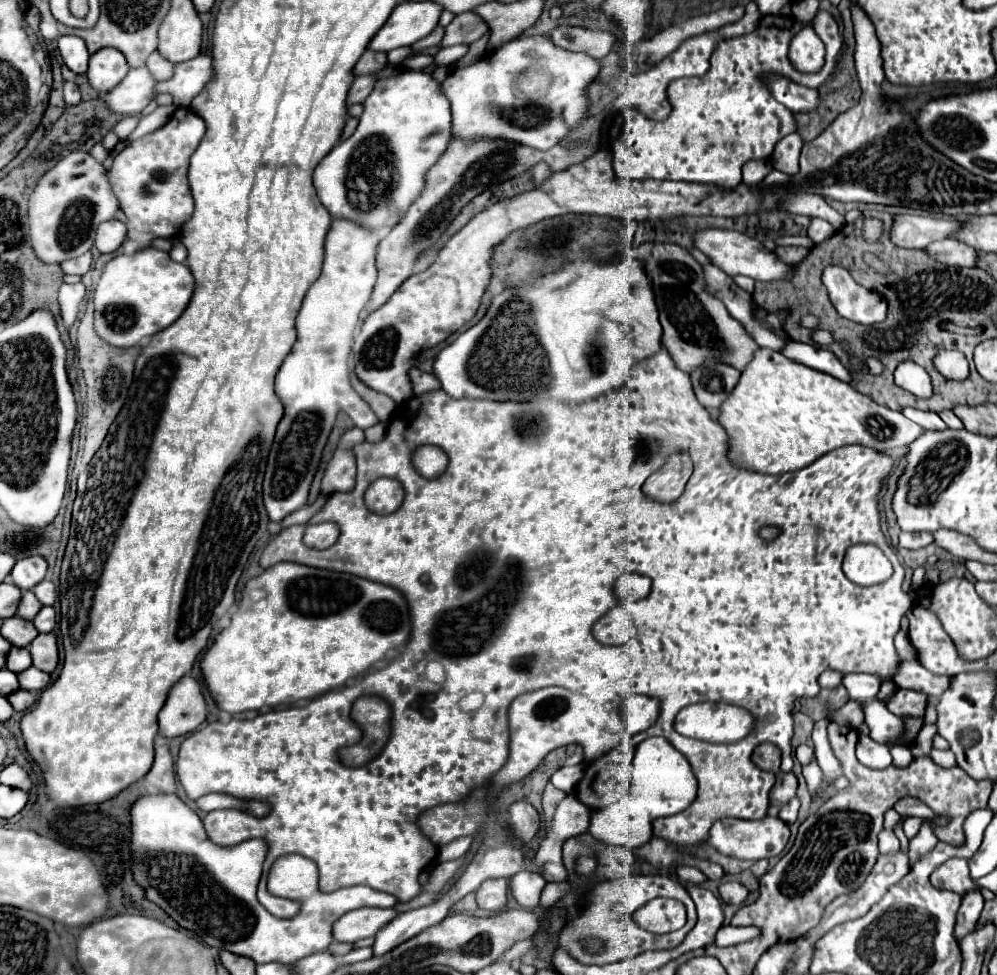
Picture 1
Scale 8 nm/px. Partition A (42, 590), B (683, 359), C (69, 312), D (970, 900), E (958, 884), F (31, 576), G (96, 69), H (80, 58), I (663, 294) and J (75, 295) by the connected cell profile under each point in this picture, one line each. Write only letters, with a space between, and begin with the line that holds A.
A
B I
C J
D
E
F
G
H

